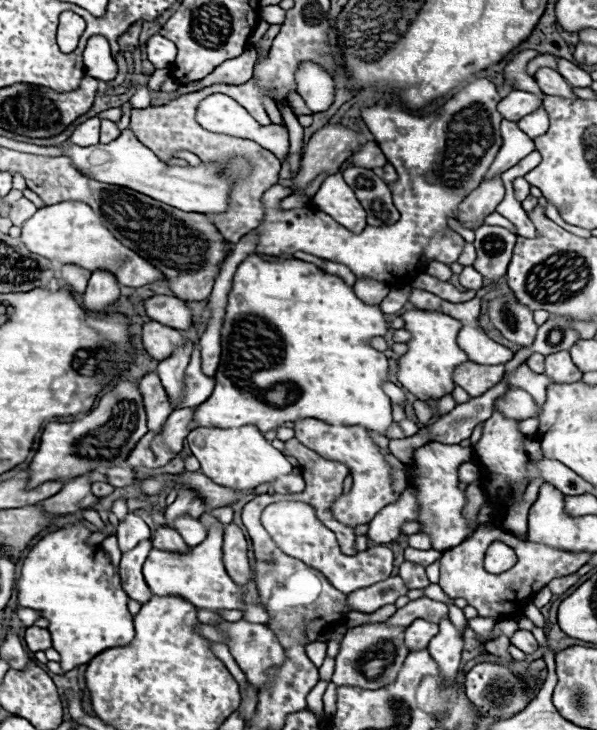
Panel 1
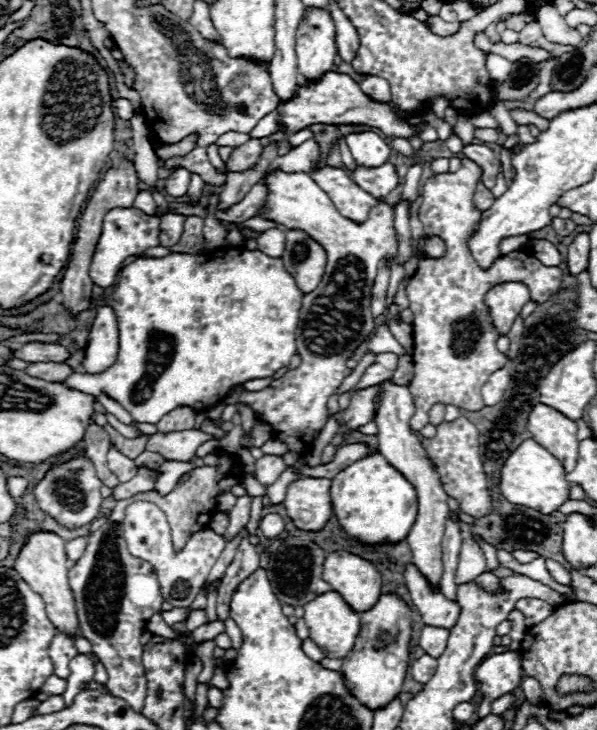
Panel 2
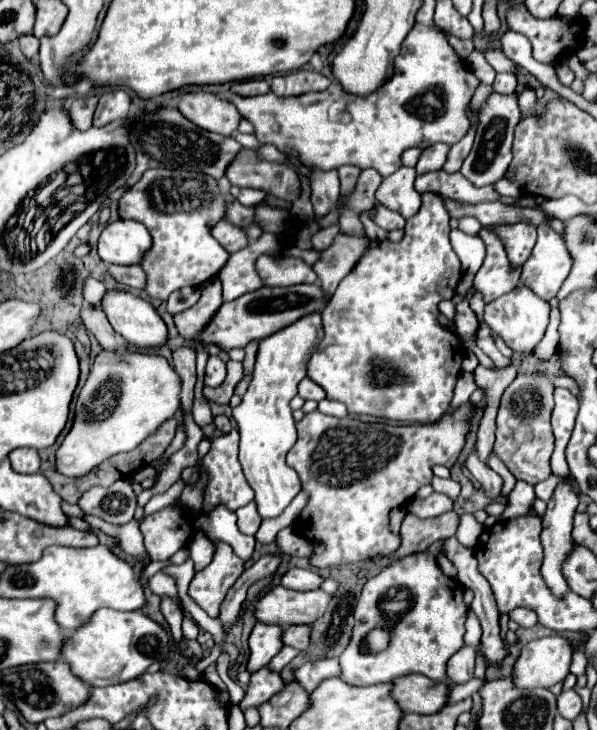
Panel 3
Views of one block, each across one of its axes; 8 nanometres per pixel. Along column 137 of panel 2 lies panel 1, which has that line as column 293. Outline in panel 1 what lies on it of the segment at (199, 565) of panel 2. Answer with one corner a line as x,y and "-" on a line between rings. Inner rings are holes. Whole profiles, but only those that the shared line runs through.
276,502
270,504
262,514
262,524
274,538
274,542
292,558
306,562
308,566
320,570
336,590
350,594
360,588
368,588
376,582
382,582
392,572
392,550
386,546
374,546
354,556
340,552
336,536
318,522
314,508
302,502

